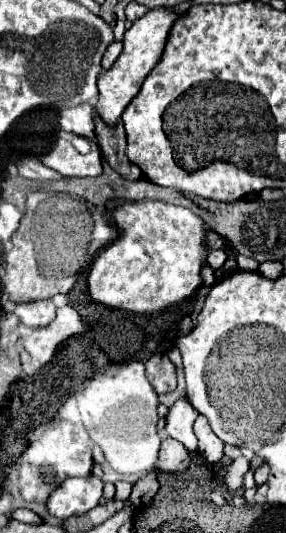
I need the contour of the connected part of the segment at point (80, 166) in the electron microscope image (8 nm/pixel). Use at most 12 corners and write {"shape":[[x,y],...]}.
{"shape":[[59,132],[39,158],[61,176],[101,176],[97,142]]}

